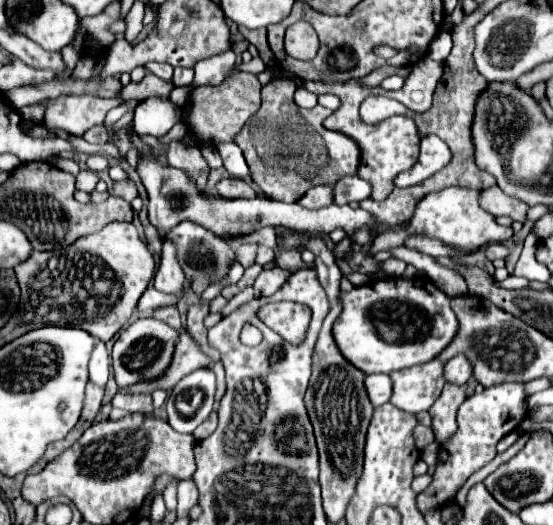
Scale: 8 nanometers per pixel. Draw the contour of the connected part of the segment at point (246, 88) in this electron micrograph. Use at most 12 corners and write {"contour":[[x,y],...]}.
{"contour":[[255,74],[199,86],[187,124],[201,144],[231,142],[261,106]]}

